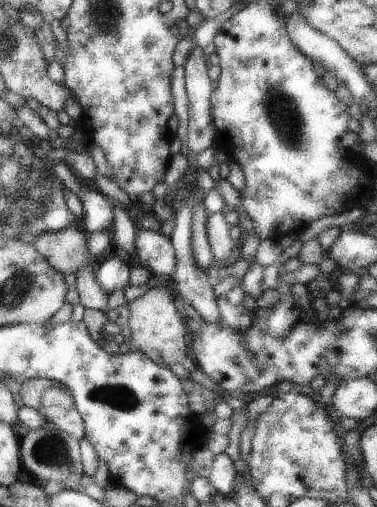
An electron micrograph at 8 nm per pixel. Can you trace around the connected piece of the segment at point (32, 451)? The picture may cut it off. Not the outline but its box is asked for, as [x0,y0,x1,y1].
[19,427,83,491]

